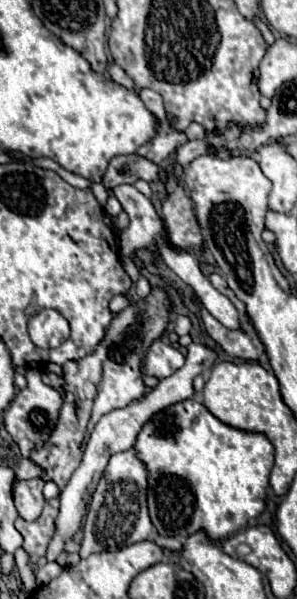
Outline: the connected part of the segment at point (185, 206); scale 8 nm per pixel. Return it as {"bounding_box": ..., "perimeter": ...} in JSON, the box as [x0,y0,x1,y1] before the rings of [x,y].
{"bounding_box":[161,175,203,249],"perimeter":[[[167,175],[167,189],[169,197],[163,201],[161,217],[165,221],[165,231],[171,245],[179,249],[199,249],[203,237],[193,215],[191,199],[171,175]]]}

